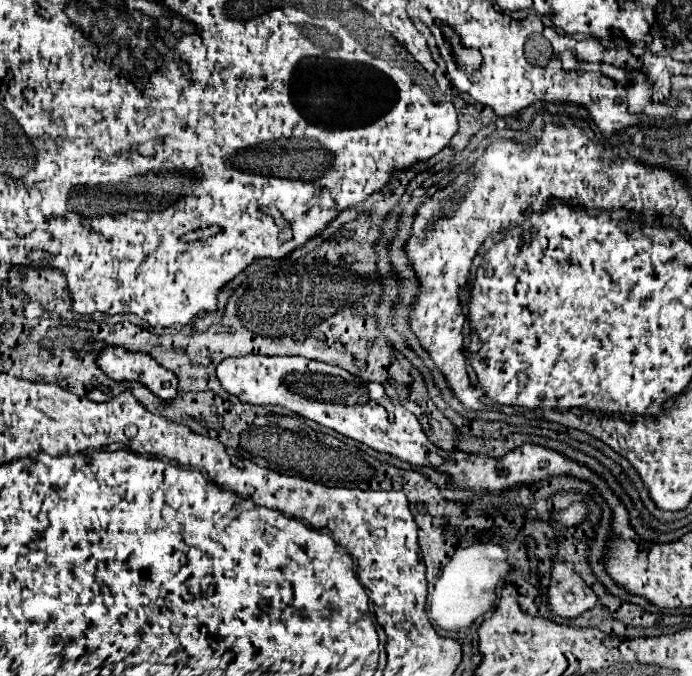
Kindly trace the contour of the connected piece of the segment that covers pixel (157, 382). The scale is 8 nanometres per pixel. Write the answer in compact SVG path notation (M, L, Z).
M108 346L98 360L104 374L112 380L134 380L144 384L154 396L170 402L178 396L178 378L162 368L154 358L142 352L128 352L118 346Z

